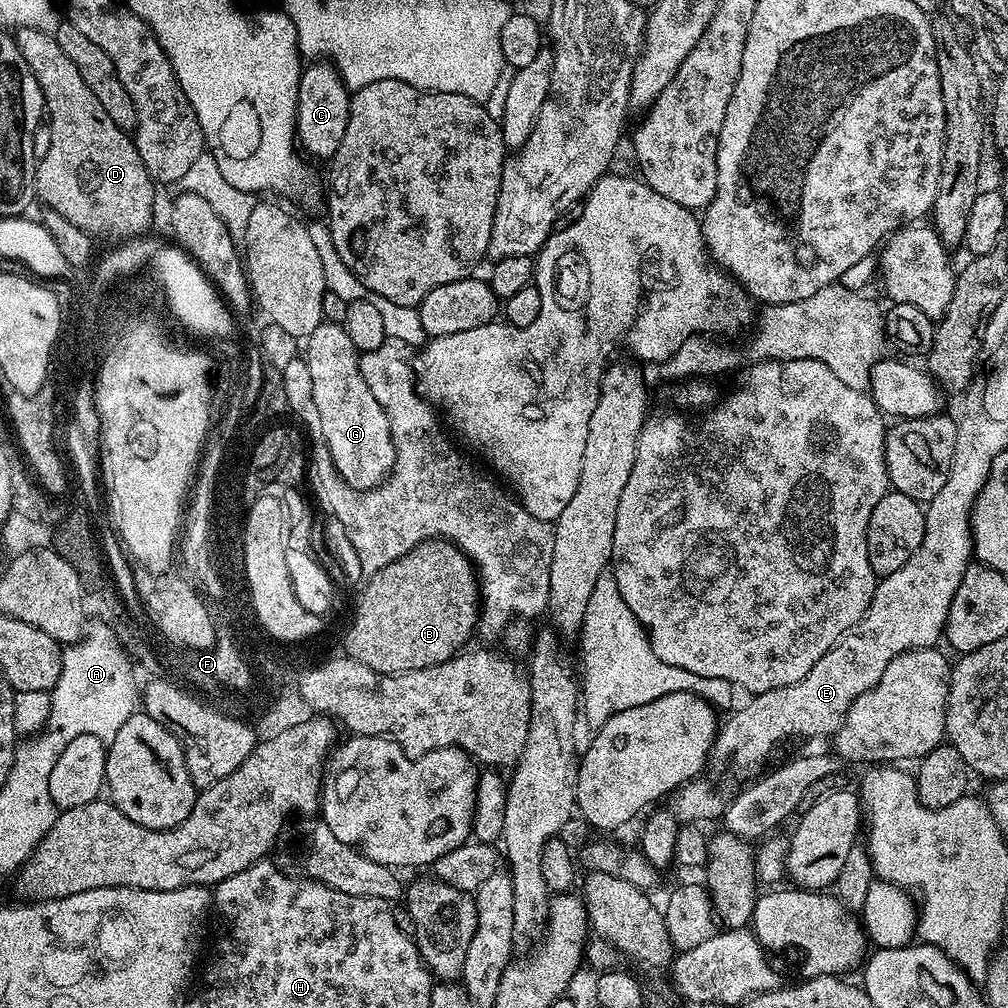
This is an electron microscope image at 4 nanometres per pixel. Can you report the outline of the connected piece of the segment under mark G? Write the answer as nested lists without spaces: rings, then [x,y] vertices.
[[[323,321],[307,337],[306,344],[304,359],[310,370],[311,392],[321,419],[323,442],[340,477],[353,489],[368,491],[387,479],[396,461],[389,419],[360,370],[359,352],[343,325]]]

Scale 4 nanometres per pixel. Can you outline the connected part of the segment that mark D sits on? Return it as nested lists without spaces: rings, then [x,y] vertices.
[[[17,28],[14,39],[18,50],[22,50],[22,58],[26,58],[26,66],[34,74],[38,86],[44,95],[47,119],[52,119],[48,128],[48,149],[43,149],[36,165],[36,200],[44,208],[54,210],[66,218],[66,222],[74,222],[78,230],[87,232],[93,238],[109,236],[112,242],[120,242],[125,238],[143,236],[152,224],[152,207],[156,204],[156,192],[152,175],[146,170],[142,158],[136,149],[135,139],[129,133],[114,126],[110,114],[102,110],[98,98],[86,86],[82,74],[70,62],[70,57],[58,46],[55,35],[51,32],[28,28]]]

